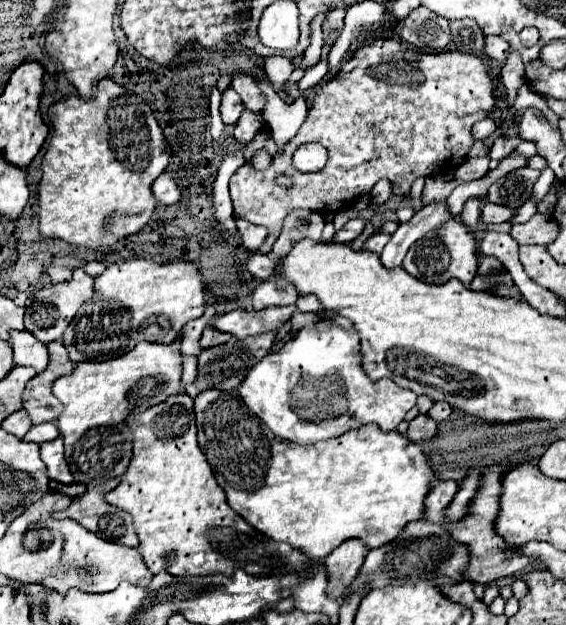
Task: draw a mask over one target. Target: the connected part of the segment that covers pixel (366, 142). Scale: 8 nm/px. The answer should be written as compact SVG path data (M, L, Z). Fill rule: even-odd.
M378 39L372 45L364 45L360 51L352 55L352 59L348 59L342 65L336 79L320 87L318 97L314 99L304 125L300 127L298 135L286 145L284 153L278 153L276 143L266 131L258 133L256 139L246 145L244 149L246 163L230 179L234 215L236 219L248 219L268 229L268 237L262 243L262 247L258 251L248 251L248 253L262 253L262 255L270 253L274 241L282 231L282 221L294 209L336 213L342 207L354 203L354 197L358 197L360 193L370 193L370 189L380 179L390 181L392 193L404 197L410 193L414 179L446 175L456 171L472 147L474 141L470 133L472 125L494 111L496 97L492 93L494 93L492 79L488 77L484 63L476 55L460 53L460 51L412 53L408 51L406 43L402 43L400 39ZM302 143L320 143L326 147L328 161L322 171L294 173L292 153ZM258 149L266 149L272 155L272 165L266 171L256 171L252 167L252 157ZM278 173L290 175L294 179L294 187L292 189L278 187L276 185Z

